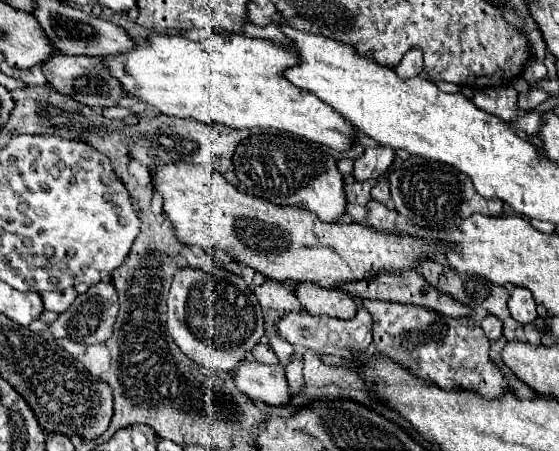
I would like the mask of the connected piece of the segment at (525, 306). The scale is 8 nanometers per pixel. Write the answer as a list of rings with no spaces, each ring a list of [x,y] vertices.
[[[514,287],[512,289],[510,299],[508,299],[508,311],[522,325],[534,323],[538,319],[536,301],[534,301],[532,293],[528,289],[524,289],[524,287]]]

